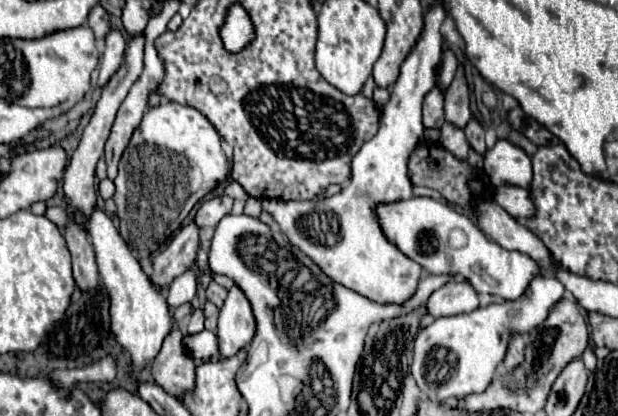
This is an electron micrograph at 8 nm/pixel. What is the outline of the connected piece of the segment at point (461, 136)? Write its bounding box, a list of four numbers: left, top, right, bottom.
[439,122,469,158]

